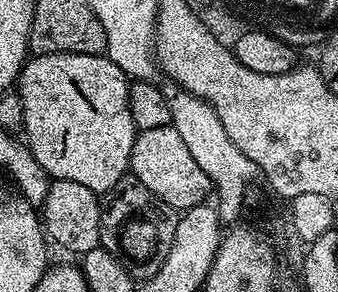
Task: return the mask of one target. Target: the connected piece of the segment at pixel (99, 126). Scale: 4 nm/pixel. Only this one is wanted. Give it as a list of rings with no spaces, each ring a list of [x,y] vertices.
[[[41,53],[33,56],[31,59],[25,60],[24,68],[21,69],[18,78],[18,96],[22,103],[22,111],[24,112],[22,133],[25,133],[23,133],[23,136],[26,138],[26,144],[30,147],[34,159],[38,159],[38,163],[42,163],[42,167],[46,170],[49,177],[57,181],[82,183],[82,187],[90,187],[90,191],[97,195],[108,193],[117,183],[124,180],[126,174],[129,172],[131,148],[134,145],[138,130],[132,118],[132,85],[130,84],[130,78],[122,71],[122,67],[118,67],[118,63],[114,63],[107,55]]]

